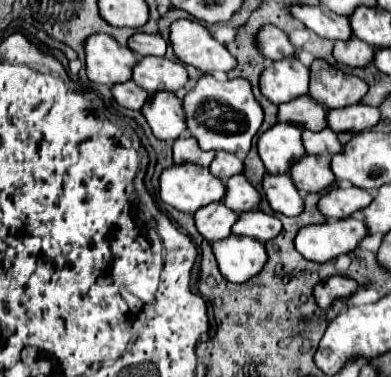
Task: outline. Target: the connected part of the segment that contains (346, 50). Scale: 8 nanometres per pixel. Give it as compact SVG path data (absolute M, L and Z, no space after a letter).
M351 37L349 41L335 41L333 55L347 67L367 67L369 63L373 63L375 49L371 49L371 45L359 41L357 37Z

